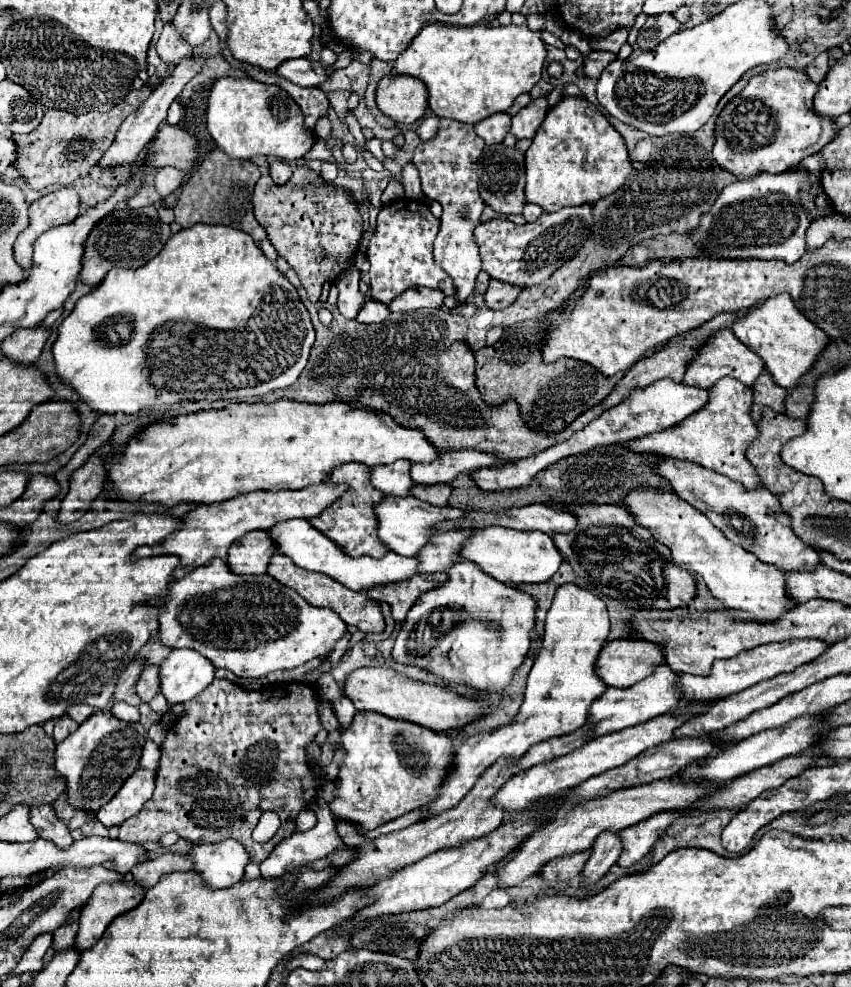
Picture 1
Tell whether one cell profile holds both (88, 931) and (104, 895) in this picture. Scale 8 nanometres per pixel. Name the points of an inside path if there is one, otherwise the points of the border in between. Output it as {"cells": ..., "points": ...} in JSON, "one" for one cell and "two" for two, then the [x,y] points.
{"cells":"one","points":[[87,930],[97,898]]}

